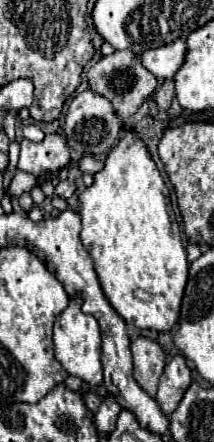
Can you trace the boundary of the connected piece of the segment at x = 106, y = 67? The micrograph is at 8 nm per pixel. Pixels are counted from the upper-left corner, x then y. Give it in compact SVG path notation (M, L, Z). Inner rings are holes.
M117 50L109 56L103 56L99 62L95 62L89 72L87 72L87 80L89 80L89 88L107 98L115 110L115 114L127 122L135 112L137 108L141 106L141 102L155 90L157 86L157 78L153 74L149 74L149 70L143 68L141 60L137 54L133 54L131 50Z

